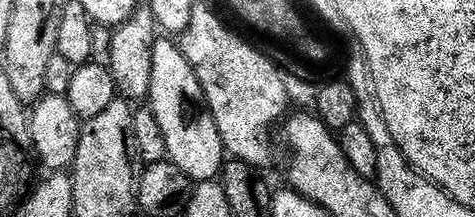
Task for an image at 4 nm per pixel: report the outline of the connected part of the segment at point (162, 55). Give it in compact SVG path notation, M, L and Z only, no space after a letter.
M162 35L155 40L152 47L152 79L148 94L148 107L156 115L156 123L160 123L160 131L164 131L168 160L176 163L176 167L180 167L180 171L184 171L184 175L188 175L191 182L209 181L219 176L224 160L220 131L216 131L216 123L208 111L202 88L188 59L184 59L181 48L175 42L173 45L170 41L173 40L169 36Z

